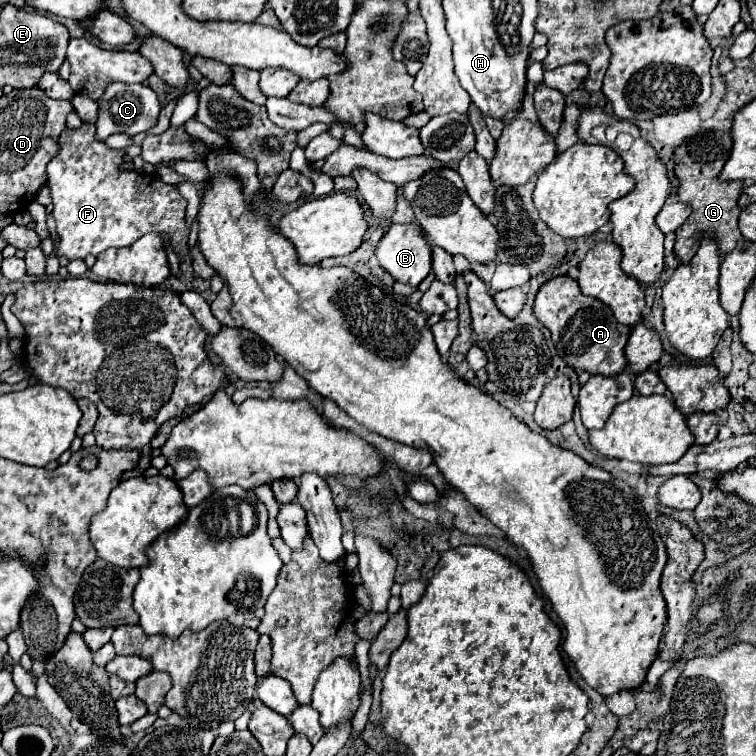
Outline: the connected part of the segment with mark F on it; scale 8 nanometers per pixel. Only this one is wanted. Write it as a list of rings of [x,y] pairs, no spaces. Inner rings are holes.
[[[83,123],[79,129],[65,129],[59,137],[59,153],[49,161],[49,189],[53,197],[53,217],[57,223],[59,233],[59,255],[73,259],[85,259],[87,255],[99,255],[109,247],[127,247],[133,245],[147,233],[169,235],[171,249],[179,259],[189,255],[189,227],[185,221],[187,201],[185,197],[173,187],[163,183],[157,177],[143,177],[131,171],[119,171],[121,155],[125,151],[113,151],[105,143],[93,139],[95,125]]]

